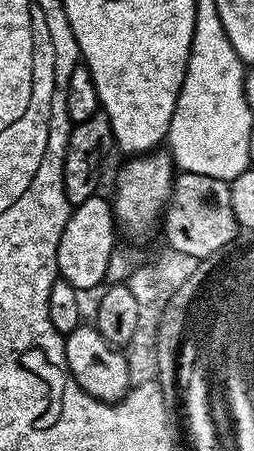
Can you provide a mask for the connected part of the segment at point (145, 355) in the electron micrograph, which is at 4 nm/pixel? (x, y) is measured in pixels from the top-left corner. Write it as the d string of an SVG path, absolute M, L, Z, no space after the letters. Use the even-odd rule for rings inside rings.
M169 248L163 249L163 251L156 261L147 261L133 270L126 281L138 307L138 326L134 328L132 337L124 347L132 386L141 386L144 383L155 381L158 366L158 323L162 318L162 312L165 311L170 296L182 288L182 284L190 276L199 273L200 270L200 267L198 267L200 266L199 259Z

